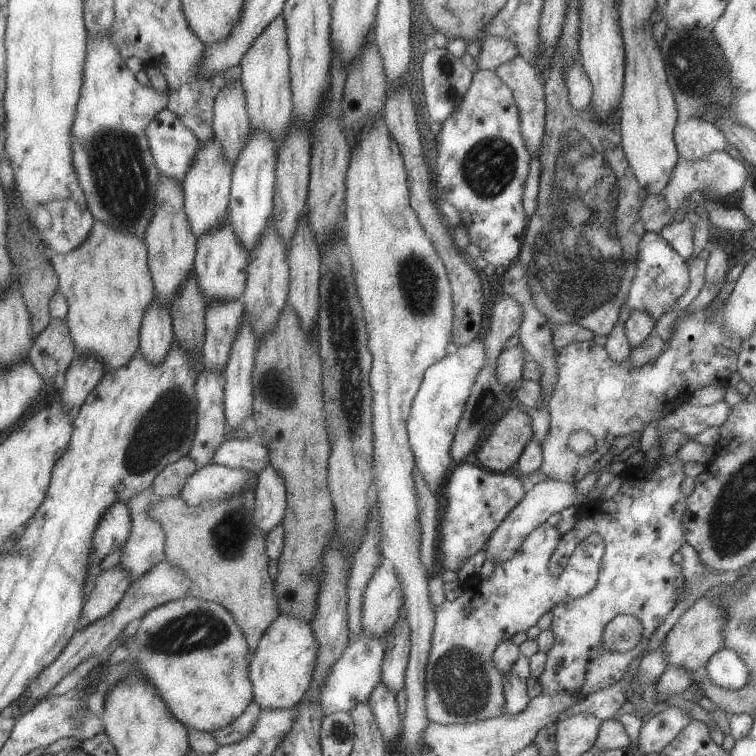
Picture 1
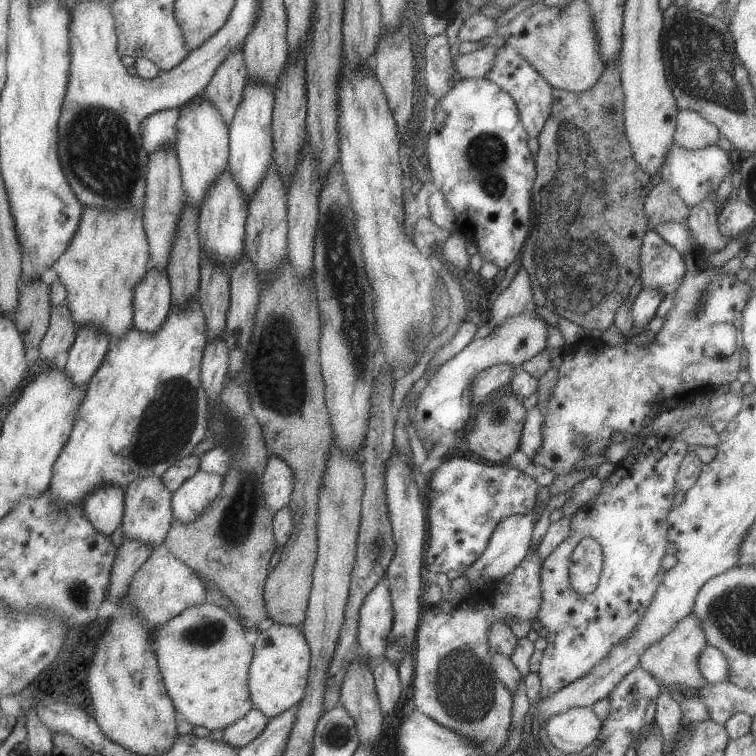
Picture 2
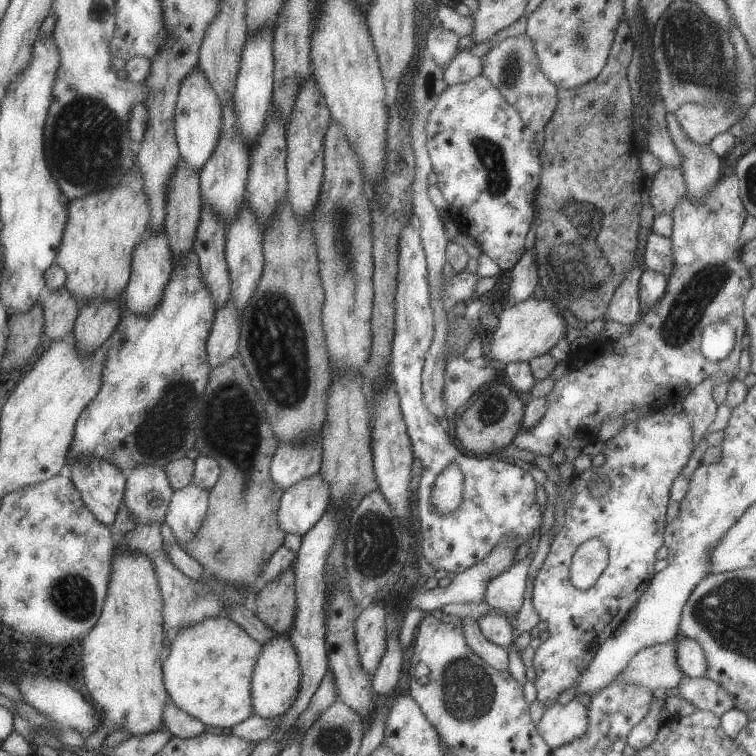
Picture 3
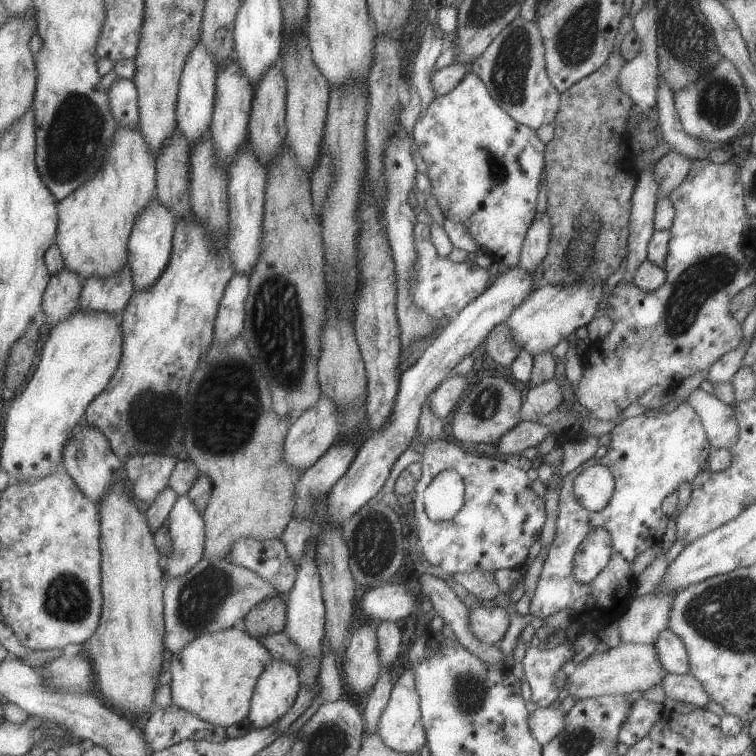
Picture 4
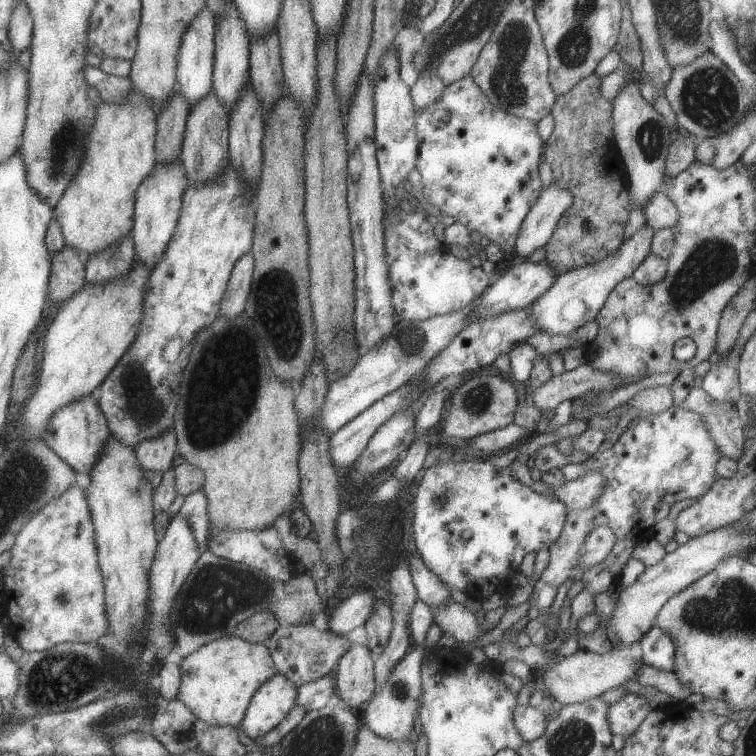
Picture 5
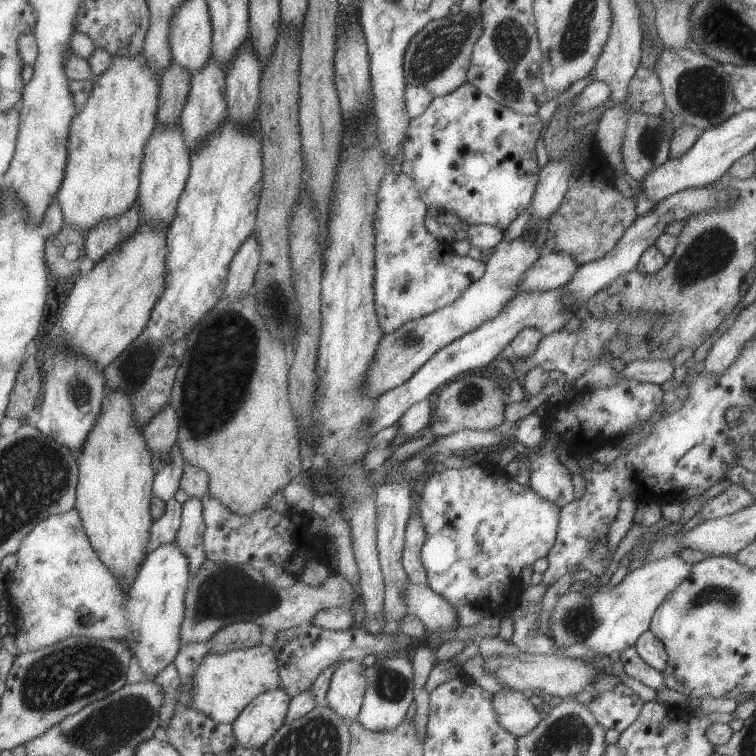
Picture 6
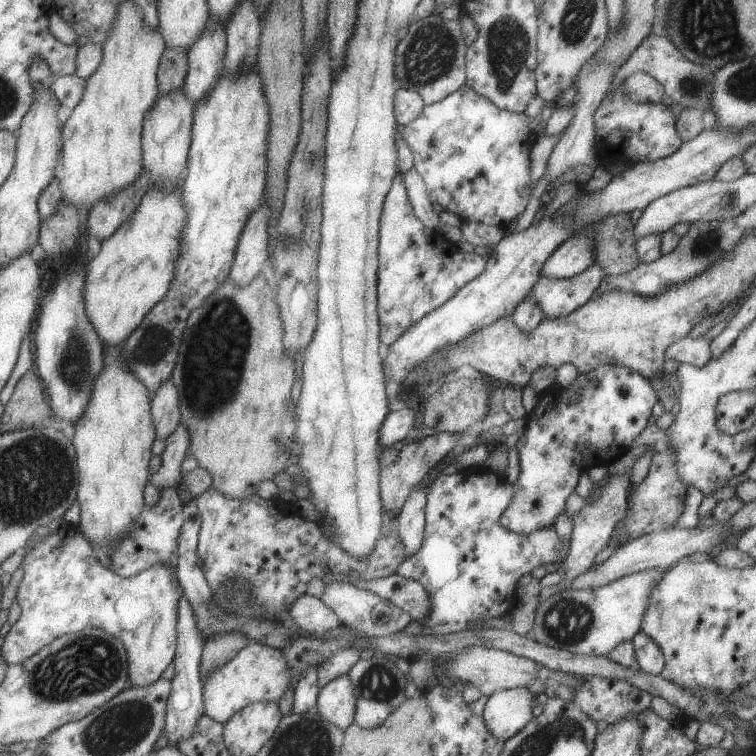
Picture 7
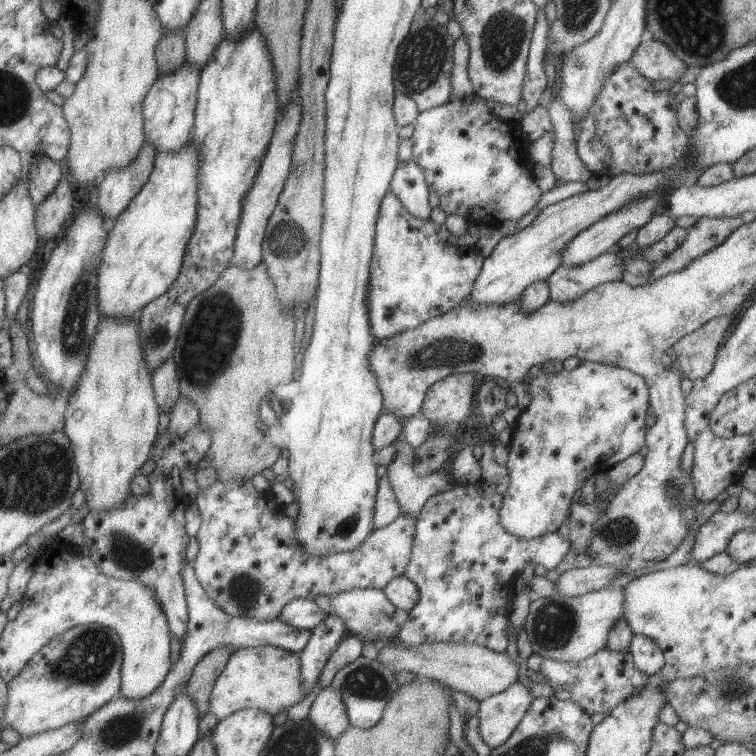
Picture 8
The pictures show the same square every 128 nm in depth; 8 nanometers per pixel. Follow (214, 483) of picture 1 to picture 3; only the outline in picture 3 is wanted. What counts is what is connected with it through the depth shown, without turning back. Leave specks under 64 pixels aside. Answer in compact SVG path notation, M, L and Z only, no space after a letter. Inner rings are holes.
M193 483L172 492L163 520L171 528L179 547L193 540L193 536L199 532L212 493Z

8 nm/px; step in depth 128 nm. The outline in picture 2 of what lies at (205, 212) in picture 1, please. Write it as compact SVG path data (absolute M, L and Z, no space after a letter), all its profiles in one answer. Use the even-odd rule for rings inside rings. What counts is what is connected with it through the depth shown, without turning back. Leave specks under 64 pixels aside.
M201 93L193 96L191 100L183 102L183 105L179 106L176 111L177 142L175 142L174 150L180 166L184 202L198 211L201 208L201 200L203 200L205 192L211 188L211 184L215 184L217 176L225 170L225 166L228 164L228 128L221 118L221 114ZM197 98L203 98L203 102L197 102Z

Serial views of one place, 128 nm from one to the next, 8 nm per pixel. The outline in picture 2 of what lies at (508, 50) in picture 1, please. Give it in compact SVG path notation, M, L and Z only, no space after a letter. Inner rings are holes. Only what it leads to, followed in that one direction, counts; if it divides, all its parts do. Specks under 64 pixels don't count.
M480 47L473 52L458 54L451 60L455 72L459 72L462 79L483 78L493 64L497 48Z

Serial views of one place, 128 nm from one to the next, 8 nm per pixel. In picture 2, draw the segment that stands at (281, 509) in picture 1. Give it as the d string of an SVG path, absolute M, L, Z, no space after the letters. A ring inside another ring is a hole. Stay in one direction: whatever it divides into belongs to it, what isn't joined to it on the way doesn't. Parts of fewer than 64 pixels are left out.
M272 453L268 455L268 461L261 481L263 492L263 504L269 512L277 512L290 502L293 492L293 472L291 468Z

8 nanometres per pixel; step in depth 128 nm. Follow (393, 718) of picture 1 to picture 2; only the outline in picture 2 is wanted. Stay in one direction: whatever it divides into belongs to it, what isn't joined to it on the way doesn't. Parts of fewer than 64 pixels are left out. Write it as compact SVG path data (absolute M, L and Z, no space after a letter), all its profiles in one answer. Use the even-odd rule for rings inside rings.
M383 657L371 670L380 708L383 714L388 715L395 710L397 700L401 696L402 688L397 676L397 664L393 664L393 662L389 662L387 658Z

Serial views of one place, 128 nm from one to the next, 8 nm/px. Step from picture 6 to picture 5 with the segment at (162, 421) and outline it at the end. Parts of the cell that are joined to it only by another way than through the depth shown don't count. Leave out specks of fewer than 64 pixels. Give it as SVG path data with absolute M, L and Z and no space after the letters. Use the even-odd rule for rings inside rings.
M173 428L165 430L161 436L153 436L151 440L141 440L134 448L137 464L145 472L165 472L171 466L175 450L176 434Z

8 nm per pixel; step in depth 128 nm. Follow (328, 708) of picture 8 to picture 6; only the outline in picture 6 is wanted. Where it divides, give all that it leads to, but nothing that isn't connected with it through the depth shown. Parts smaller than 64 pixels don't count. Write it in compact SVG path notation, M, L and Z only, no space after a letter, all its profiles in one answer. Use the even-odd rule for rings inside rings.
M360 660L338 663L325 692L327 708L348 722L356 720L363 700L365 676Z

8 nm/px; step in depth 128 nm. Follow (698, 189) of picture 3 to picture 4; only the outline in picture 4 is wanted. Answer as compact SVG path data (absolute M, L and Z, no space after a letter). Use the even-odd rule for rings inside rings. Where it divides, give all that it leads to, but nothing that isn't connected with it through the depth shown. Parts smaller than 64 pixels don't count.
M657 74L655 108L657 108L659 130L663 134L663 141L669 145L670 150L679 152L681 156L685 154L691 163L695 160L701 160L701 158L707 158L708 153L705 146L701 146L692 136L685 134L675 112L673 93L665 84L665 80L661 78L661 74Z

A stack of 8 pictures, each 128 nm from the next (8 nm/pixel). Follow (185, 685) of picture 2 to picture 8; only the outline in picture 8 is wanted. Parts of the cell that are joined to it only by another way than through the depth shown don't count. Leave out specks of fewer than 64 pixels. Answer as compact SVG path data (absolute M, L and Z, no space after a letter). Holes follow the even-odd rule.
M271 645L259 647L241 647L233 650L225 668L217 675L209 695L209 712L216 720L221 720L233 712L241 709L256 708L275 716L281 710L287 710L305 694L301 692L301 678L299 676L300 660L293 652Z

